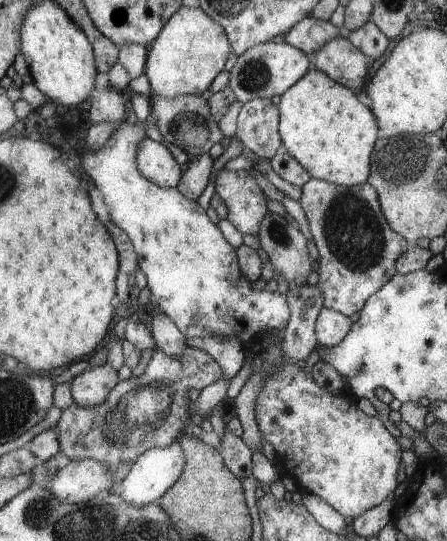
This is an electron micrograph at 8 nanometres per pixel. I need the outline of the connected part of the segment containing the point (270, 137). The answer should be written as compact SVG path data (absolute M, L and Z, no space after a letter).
M270 99L246 102L239 111L236 135L259 158L273 158L281 147L278 105Z

